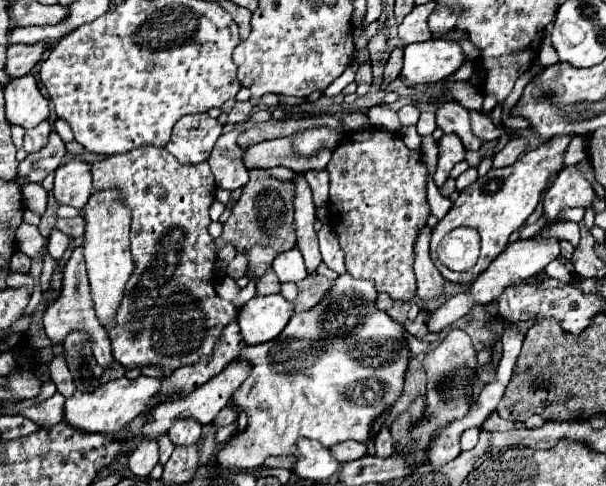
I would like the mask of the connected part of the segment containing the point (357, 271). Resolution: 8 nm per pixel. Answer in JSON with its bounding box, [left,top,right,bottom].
[327,127,431,301]

